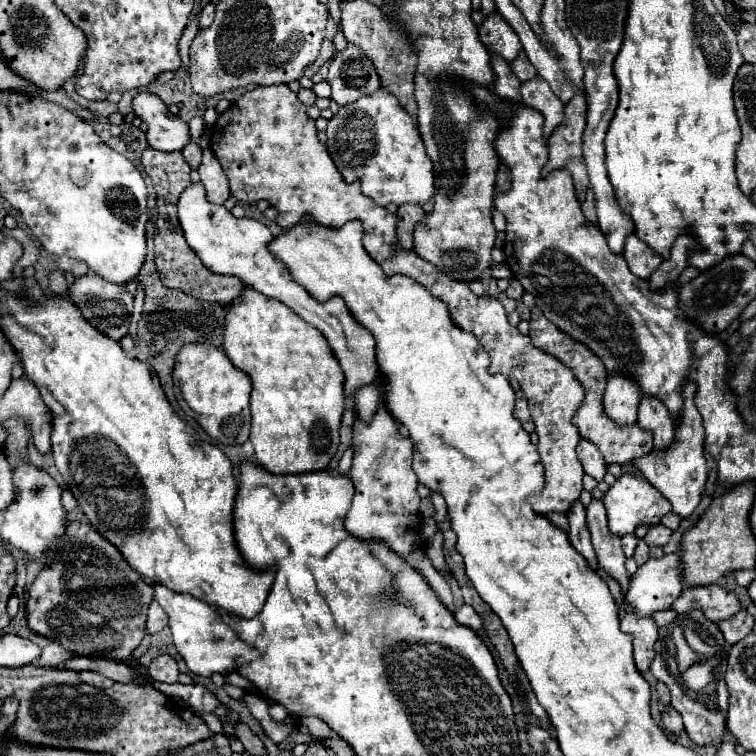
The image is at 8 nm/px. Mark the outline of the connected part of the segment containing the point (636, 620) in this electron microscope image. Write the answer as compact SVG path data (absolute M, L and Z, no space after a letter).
M625 610L621 618L621 630L633 636L633 658L639 672L645 672L655 656L653 644L657 640L657 624L651 618L637 616L633 610Z

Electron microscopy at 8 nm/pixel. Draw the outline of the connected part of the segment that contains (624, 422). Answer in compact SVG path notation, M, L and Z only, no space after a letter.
M609 374L605 390L605 412L619 426L629 426L637 422L637 408L641 400L641 390L629 378L621 374Z

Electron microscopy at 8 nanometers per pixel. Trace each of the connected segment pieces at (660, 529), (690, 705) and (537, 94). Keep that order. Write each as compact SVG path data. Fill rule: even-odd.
M657 524L657 526L649 528L649 532L645 534L643 540L647 542L647 546L665 546L669 542L669 538L671 538L671 530L665 528L663 524Z
M651 666L651 672L657 680L665 682L667 688L671 690L671 706L683 716L683 724L685 724L685 730L689 734L689 738L699 744L699 746L707 746L707 744L715 744L715 746L721 746L723 738L725 738L725 720L727 720L727 708L729 708L729 692L727 692L727 686L725 682L719 682L717 690L715 690L715 700L707 700L707 702L699 702L699 700L693 700L691 696L685 694L685 690L681 688L681 682L675 680L669 672L667 672L667 666Z
M533 78L529 82L523 82L521 86L521 96L523 104L537 110L543 116L543 134L545 140L551 136L551 132L561 124L563 120L563 104L559 98L551 92L547 82L543 78Z

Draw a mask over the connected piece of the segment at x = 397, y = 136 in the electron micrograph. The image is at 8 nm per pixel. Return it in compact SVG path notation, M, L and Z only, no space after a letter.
M383 86L371 94L371 98L359 98L359 102L353 102L351 106L341 106L339 112L329 120L327 126L327 150L339 172L343 174L345 182L359 180L361 192L369 196L375 204L387 206L387 204L405 204L405 202L427 202L431 200L435 192L435 176L433 176L433 162L425 152L423 138L411 122L411 116L399 108L399 102L395 102L393 94L387 94Z

